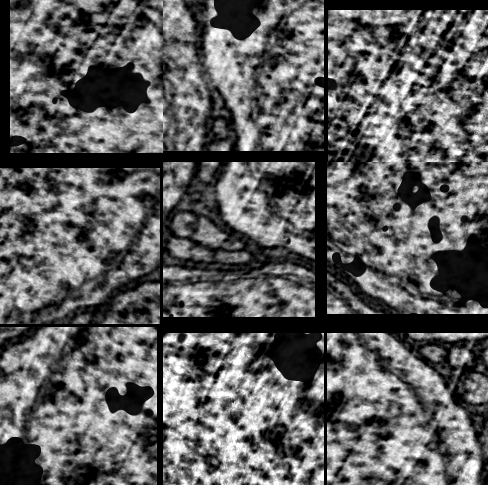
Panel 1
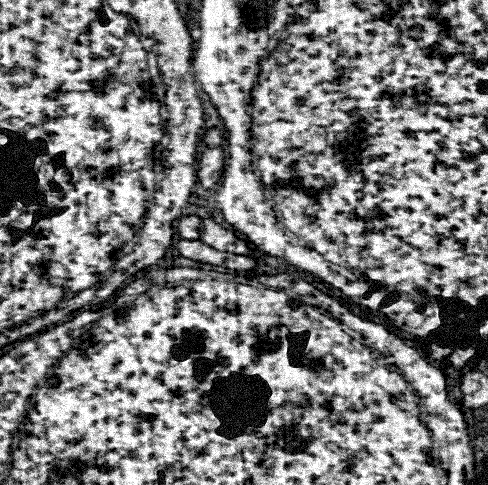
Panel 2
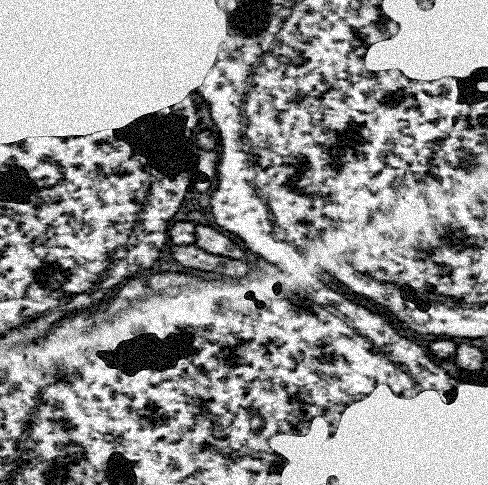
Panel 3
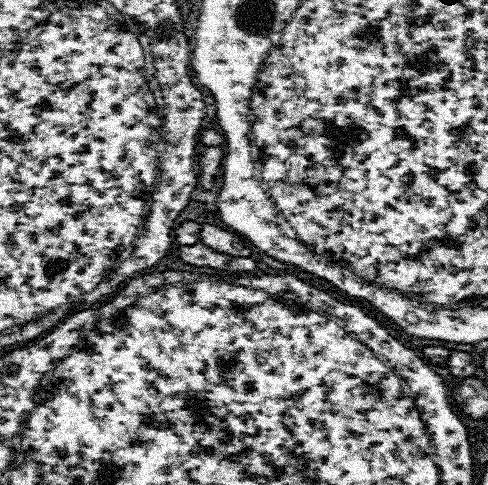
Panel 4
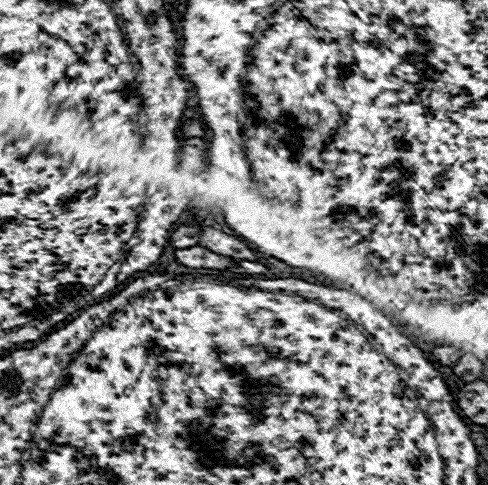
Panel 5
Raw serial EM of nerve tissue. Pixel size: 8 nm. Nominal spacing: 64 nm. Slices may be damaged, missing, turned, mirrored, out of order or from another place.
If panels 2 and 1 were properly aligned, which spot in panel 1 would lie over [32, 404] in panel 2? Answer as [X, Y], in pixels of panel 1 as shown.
[35, 409]

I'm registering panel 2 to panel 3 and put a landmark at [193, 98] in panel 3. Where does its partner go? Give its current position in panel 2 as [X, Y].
[199, 95]

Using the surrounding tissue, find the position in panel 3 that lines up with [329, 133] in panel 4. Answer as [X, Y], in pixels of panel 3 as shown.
[323, 136]

